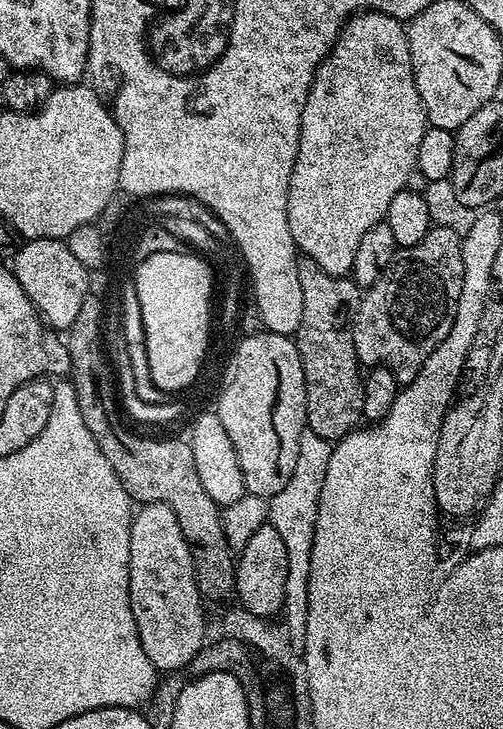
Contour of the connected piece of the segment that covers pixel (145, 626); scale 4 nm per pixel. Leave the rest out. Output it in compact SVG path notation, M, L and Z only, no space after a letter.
M140 504L135 509L130 530L130 562L128 563L128 589L130 590L130 610L138 626L138 638L146 658L161 673L176 672L184 668L195 656L201 655L202 622L206 612L200 603L200 588L196 585L196 571L192 565L192 555L188 549L188 539L178 526L178 518L169 504Z

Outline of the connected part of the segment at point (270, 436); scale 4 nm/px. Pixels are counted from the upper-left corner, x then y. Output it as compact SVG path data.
M265 330L253 337L243 337L239 342L241 344L232 356L232 377L220 401L214 404L214 410L218 418L222 418L222 426L226 426L230 442L234 442L234 454L238 454L238 466L242 466L245 493L269 501L274 494L278 494L278 490L282 490L282 486L286 486L286 482L290 482L294 462L298 462L298 438L302 438L302 430L308 422L304 371L292 336Z

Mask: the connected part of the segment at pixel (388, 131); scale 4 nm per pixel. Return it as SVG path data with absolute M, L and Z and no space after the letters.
M357 12L340 32L336 44L328 51L328 56L318 66L314 74L314 82L310 86L310 94L306 98L306 106L302 106L302 126L298 154L294 158L294 170L290 174L290 190L288 191L288 217L290 218L290 234L294 238L297 249L307 259L318 262L326 274L348 276L354 266L354 254L362 243L362 234L370 230L370 226L381 223L390 210L390 201L394 194L405 191L406 177L416 171L418 146L422 142L422 134L429 128L428 115L424 113L422 98L418 94L418 86L414 82L414 70L410 58L410 46L405 25L392 16L381 12Z

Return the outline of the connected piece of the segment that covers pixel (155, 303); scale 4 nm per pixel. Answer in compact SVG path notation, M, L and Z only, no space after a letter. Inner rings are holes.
M191 251L184 253L158 253L152 254L145 260L137 263L134 279L138 290L138 306L142 306L142 326L146 326L146 354L150 357L150 374L154 378L154 386L158 386L164 392L175 394L183 388L188 388L200 376L200 367L204 364L204 355L208 352L208 323L214 320L214 292L212 296L212 272L208 269L209 261L193 254Z

